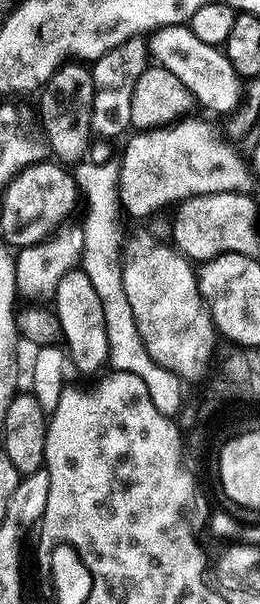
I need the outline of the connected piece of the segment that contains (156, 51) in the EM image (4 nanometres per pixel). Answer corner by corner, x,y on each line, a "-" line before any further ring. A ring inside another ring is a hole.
185,23
166,25
153,31
149,35
148,45
149,57
176,75
200,106
226,114
235,111
242,96
242,82
223,49
203,43

